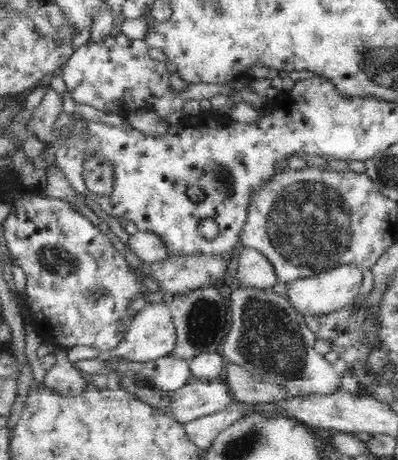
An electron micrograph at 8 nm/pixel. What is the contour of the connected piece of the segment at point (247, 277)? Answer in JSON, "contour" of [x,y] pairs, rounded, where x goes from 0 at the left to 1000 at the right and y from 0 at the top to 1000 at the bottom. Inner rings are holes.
{"contour":[[[623,537],[598,539],[601,561],[595,602],[611,626],[681,630],[698,613],[688,580],[646,543]]]}

